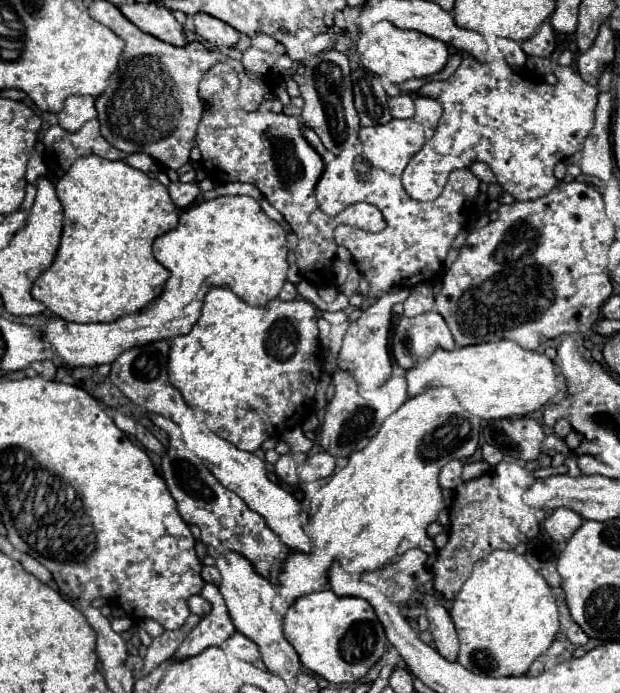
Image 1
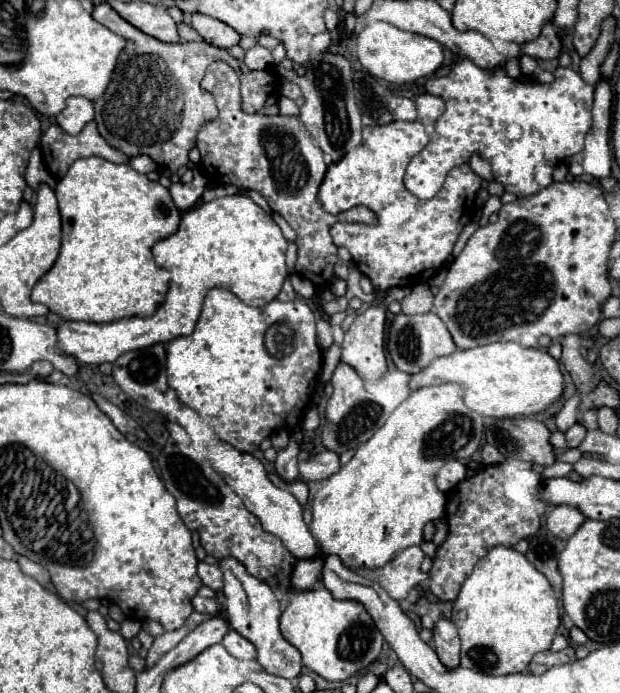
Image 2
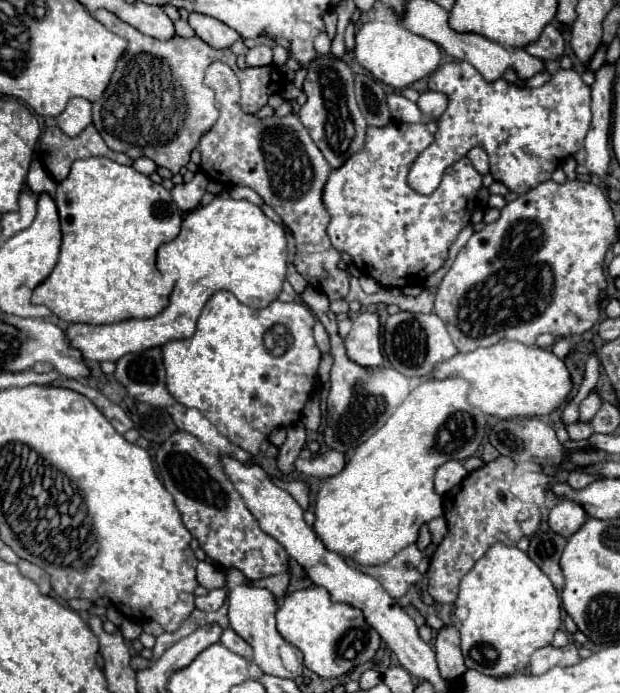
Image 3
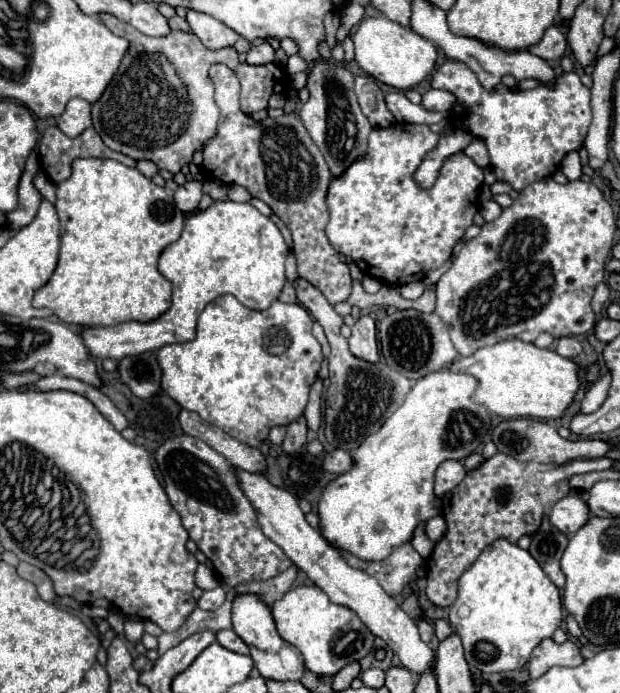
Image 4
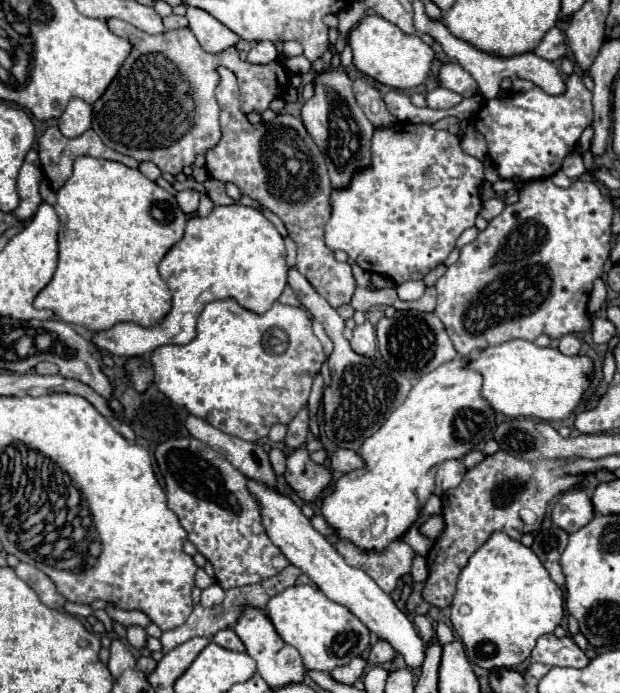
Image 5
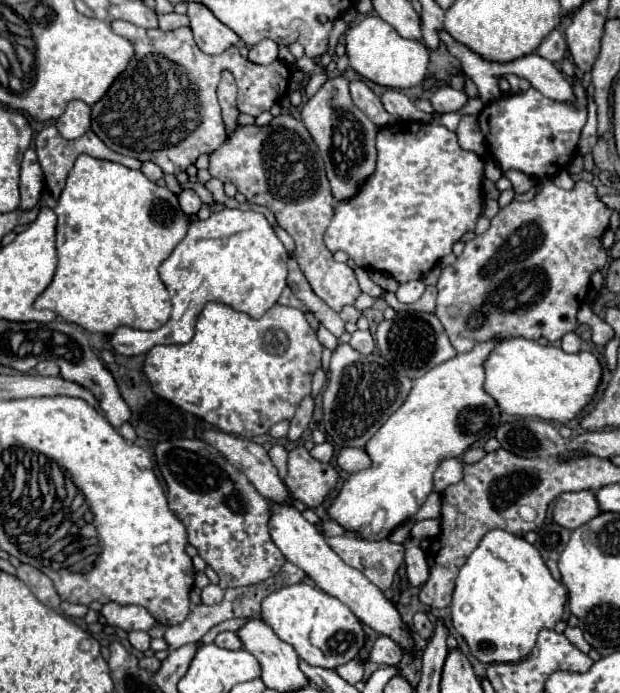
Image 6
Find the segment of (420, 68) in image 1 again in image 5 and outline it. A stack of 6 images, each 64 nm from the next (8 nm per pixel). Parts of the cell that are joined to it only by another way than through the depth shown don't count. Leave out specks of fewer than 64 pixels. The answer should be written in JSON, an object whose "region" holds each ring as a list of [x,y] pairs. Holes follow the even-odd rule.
{"region":[[[376,14],[364,16],[358,26],[352,28],[348,42],[354,52],[354,66],[366,76],[372,76],[376,82],[382,82],[396,90],[410,90],[420,86],[426,80],[434,60],[432,46],[422,42],[420,36],[404,34],[396,24]]]}

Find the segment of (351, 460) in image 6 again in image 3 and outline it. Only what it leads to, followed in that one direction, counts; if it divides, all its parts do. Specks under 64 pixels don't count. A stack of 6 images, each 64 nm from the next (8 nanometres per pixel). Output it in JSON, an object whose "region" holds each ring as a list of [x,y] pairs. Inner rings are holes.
{"region":[[[328,450],[324,454],[316,454],[310,460],[296,460],[296,470],[302,472],[304,476],[314,476],[314,478],[328,478],[338,474],[344,468],[346,460],[344,454],[336,452],[336,450]]]}

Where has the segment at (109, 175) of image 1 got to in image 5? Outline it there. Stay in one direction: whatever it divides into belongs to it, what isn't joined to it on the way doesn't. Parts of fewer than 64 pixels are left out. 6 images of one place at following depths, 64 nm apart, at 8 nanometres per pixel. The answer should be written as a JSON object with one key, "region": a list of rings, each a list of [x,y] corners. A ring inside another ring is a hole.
{"region":[[[78,156],[74,160],[74,172],[72,176],[66,180],[66,184],[58,190],[58,202],[54,206],[58,218],[60,218],[60,234],[58,234],[58,244],[60,244],[60,256],[58,256],[58,268],[50,280],[50,284],[34,298],[34,308],[48,308],[52,310],[56,316],[60,316],[60,320],[68,322],[68,324],[78,324],[84,326],[88,330],[108,330],[118,322],[134,322],[140,326],[156,326],[164,320],[164,316],[170,312],[172,308],[172,300],[170,300],[170,288],[168,284],[160,278],[158,274],[158,264],[164,258],[164,254],[182,238],[184,228],[186,228],[186,220],[188,216],[178,208],[176,198],[166,192],[164,188],[160,188],[158,184],[154,184],[152,180],[148,180],[140,170],[128,168],[120,162],[112,162],[112,160],[98,160],[92,156]]]}

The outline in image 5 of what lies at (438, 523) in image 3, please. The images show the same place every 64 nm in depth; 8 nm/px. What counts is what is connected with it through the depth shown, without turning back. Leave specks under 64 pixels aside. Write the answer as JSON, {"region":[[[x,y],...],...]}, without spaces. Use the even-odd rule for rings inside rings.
{"region":[[[430,516],[422,526],[420,526],[420,532],[428,538],[438,538],[444,530],[444,518],[442,516]]]}

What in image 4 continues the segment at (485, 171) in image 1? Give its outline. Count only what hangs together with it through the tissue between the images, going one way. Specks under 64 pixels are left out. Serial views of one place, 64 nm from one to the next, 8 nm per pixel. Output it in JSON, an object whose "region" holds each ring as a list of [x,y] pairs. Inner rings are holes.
{"region":[[[476,138],[466,150],[464,150],[464,154],[466,156],[470,156],[480,168],[488,168],[488,150],[486,150],[486,146],[484,146],[484,142],[480,140],[480,138]]]}

